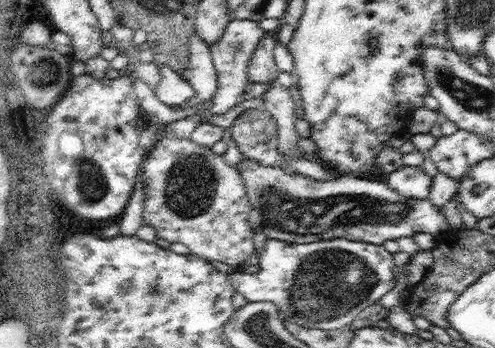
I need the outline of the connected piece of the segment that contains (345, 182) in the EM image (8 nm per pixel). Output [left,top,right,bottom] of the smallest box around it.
[233,157,451,245]

